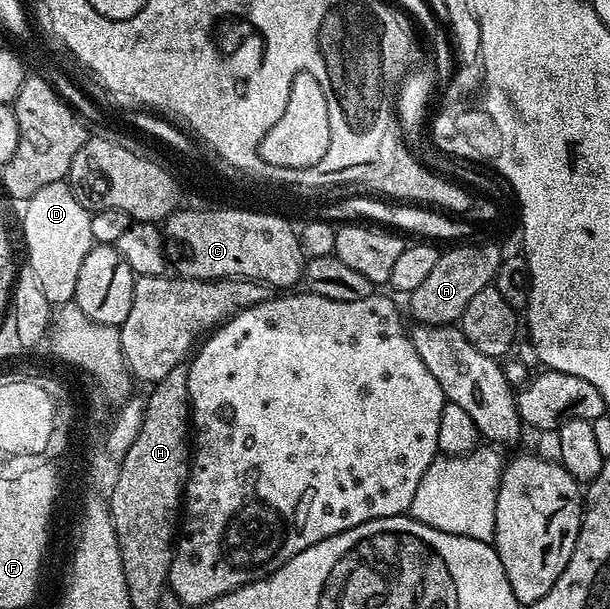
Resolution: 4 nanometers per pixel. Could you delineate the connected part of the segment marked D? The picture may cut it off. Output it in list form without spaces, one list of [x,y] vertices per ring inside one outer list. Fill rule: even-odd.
[[[69,181],[53,182],[40,192],[36,192],[31,198],[25,199],[26,211],[22,214],[22,238],[26,241],[25,261],[36,272],[40,282],[40,288],[50,301],[51,307],[61,308],[73,303],[76,292],[76,275],[80,272],[80,264],[84,264],[84,256],[96,245],[92,236],[91,211],[85,202],[81,202],[78,195],[74,193]]]

